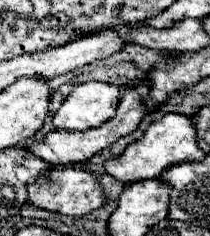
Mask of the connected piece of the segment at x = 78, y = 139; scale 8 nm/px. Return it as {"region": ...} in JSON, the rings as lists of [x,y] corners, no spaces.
{"region":[[[136,85],[134,89],[126,89],[120,105],[118,105],[118,111],[112,119],[108,119],[106,123],[102,123],[98,129],[88,129],[88,131],[48,131],[44,135],[44,139],[40,141],[34,141],[28,151],[32,151],[34,155],[38,155],[42,161],[46,161],[48,165],[72,165],[72,163],[84,163],[88,161],[92,155],[100,153],[102,149],[110,147],[112,143],[116,143],[120,137],[132,133],[142,117],[146,115],[146,107],[144,107],[144,99],[148,97],[148,87],[144,85]]]}

